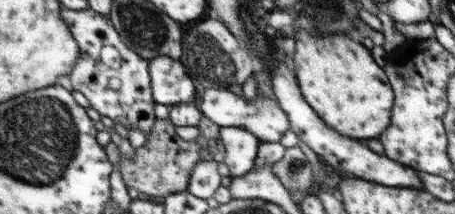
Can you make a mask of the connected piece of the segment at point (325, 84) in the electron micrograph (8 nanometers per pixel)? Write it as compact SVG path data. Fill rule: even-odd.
M306 31L298 33L294 73L303 98L328 127L352 139L378 138L390 125L395 95L385 69L376 64L361 41L356 43L350 37L348 34L310 37Z

